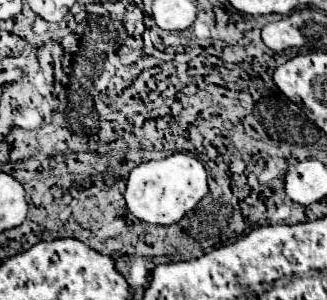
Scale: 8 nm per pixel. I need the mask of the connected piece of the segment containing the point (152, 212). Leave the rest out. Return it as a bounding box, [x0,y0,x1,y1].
[125,153,207,225]

